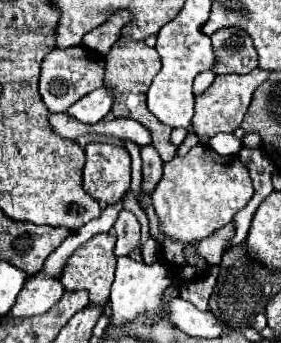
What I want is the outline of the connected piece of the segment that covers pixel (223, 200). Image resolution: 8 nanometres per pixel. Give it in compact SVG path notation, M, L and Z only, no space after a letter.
M198 144L186 156L174 156L170 162L164 162L164 174L152 192L152 206L164 236L192 244L230 224L234 214L242 210L252 196L250 174L238 156L220 156L210 146Z

